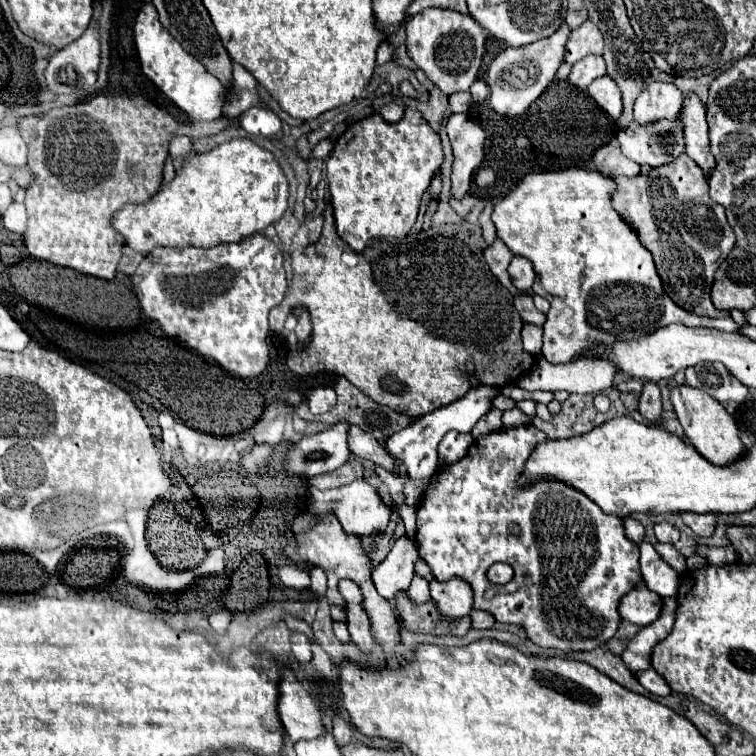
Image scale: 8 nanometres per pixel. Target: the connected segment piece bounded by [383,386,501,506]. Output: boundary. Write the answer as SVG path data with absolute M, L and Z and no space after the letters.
M479 386L479 388L471 388L461 400L451 402L449 406L443 406L423 418L417 418L411 426L407 426L405 430L393 434L383 446L385 450L391 452L391 456L395 456L397 460L403 462L407 474L405 474L405 494L407 494L407 506L417 506L421 500L421 492L427 486L427 480L437 472L437 464L435 464L435 450L437 444L441 442L441 438L449 432L449 430L457 430L457 432L471 432L471 428L481 420L481 416L487 416L489 410L493 408L493 400L501 394L499 386Z

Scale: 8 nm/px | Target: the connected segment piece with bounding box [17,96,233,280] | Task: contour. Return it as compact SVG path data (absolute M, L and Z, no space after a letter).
M95 96L43 116L21 118L17 128L29 146L29 170L35 176L25 198L29 220L23 242L29 254L37 260L113 280L123 240L109 226L111 214L127 202L139 204L157 194L169 140L175 134L199 140L215 136L231 124L227 116L219 116L211 122L183 126L169 112L139 96Z

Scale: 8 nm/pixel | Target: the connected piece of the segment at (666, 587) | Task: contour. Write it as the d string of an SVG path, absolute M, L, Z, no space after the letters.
M641 542L640 549L640 570L642 580L647 588L661 594L663 598L675 598L679 588L679 572L673 570L655 550L653 544Z

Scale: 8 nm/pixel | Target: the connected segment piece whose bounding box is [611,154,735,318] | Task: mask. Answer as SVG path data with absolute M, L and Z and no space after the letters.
M681 154L675 162L653 168L649 174L615 178L615 184L617 190L611 194L613 208L653 254L669 298L699 316L727 316L727 312L713 306L709 292L717 266L735 246L735 234L727 222L725 208L709 198L709 182L703 170L687 154Z

